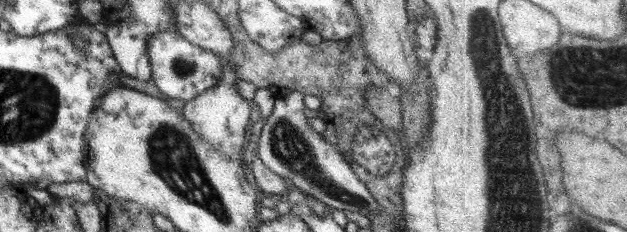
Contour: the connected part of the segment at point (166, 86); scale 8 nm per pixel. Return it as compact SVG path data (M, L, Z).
M178 31L157 33L147 41L147 55L152 68L152 81L167 98L189 102L213 88L221 76L221 62L211 51L187 41Z

